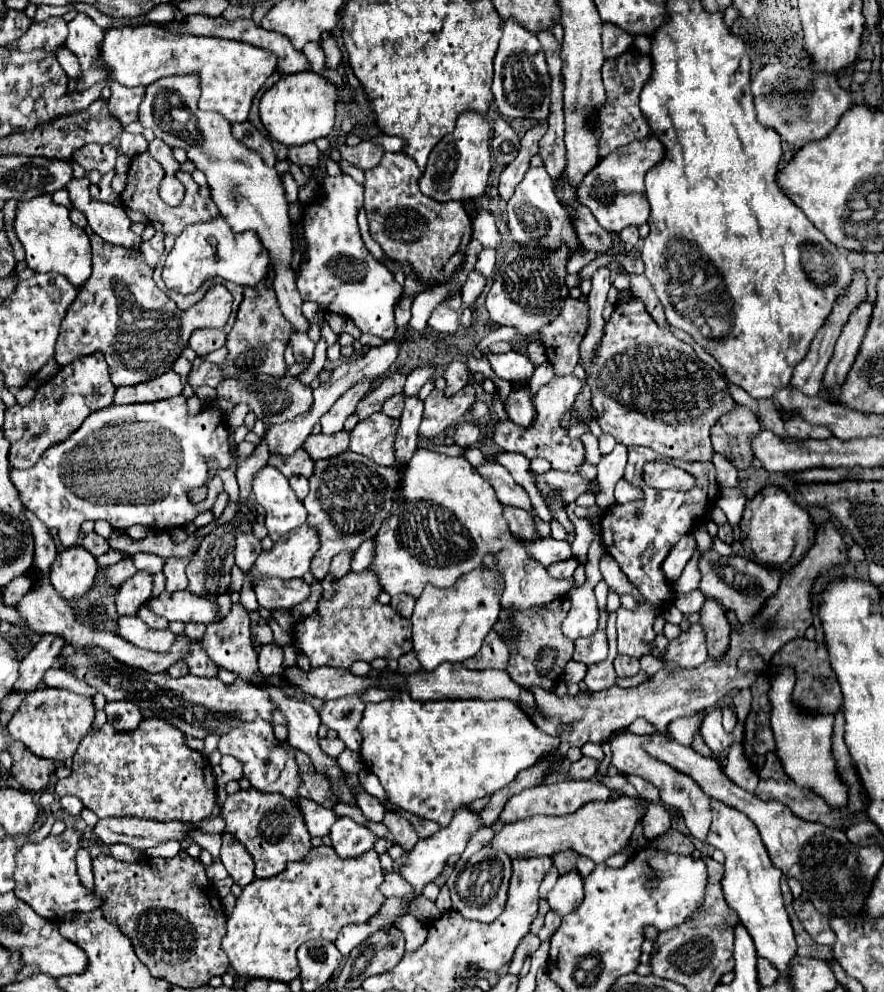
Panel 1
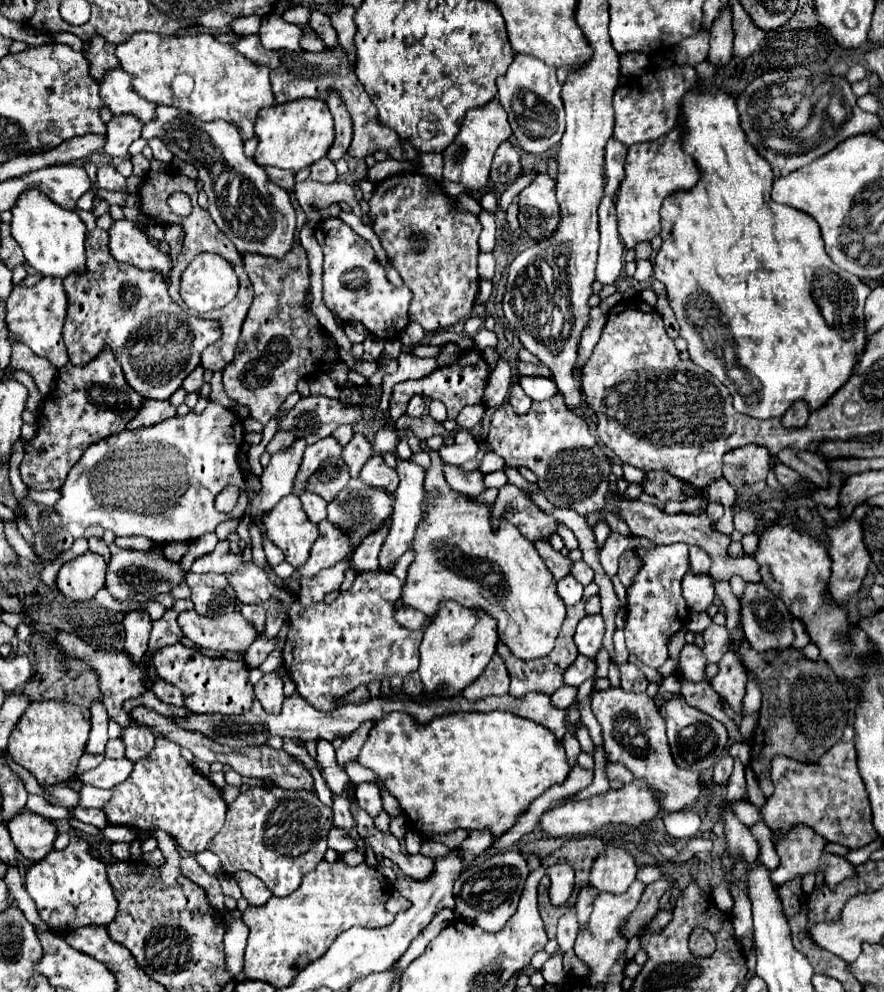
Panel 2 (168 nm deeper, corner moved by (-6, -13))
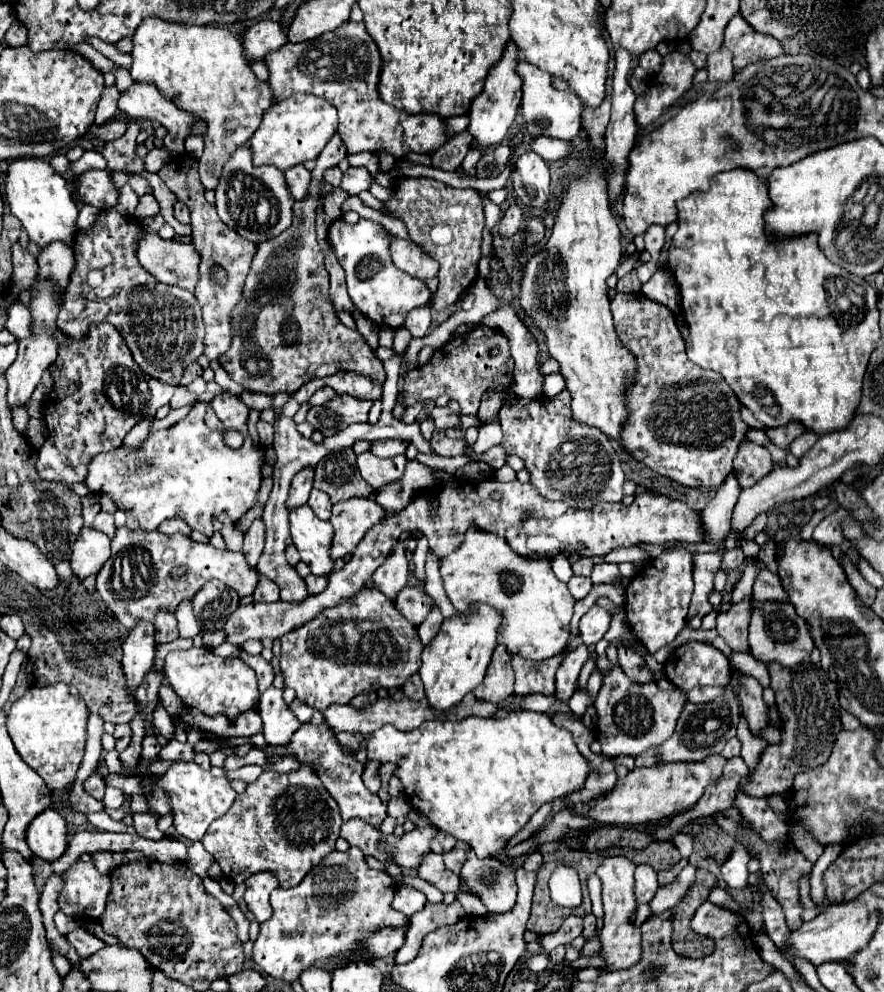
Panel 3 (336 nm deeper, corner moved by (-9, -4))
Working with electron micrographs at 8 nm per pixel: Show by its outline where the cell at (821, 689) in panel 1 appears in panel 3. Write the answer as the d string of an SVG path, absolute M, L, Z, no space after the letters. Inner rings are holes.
M768 663L766 667L770 675L770 687L776 695L776 709L782 723L782 741L764 749L750 777L750 783L744 787L750 797L768 797L772 793L784 795L792 787L792 779L796 773L810 771L826 763L834 741L842 731L842 705L838 699L838 689L830 681L826 671L816 665L804 667L804 663L800 663L798 667L782 667L778 663Z

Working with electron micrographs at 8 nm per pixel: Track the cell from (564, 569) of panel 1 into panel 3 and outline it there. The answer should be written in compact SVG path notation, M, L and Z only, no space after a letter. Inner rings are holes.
M574 575L568 581L568 589L570 589L574 599L584 599L588 595L588 591L592 589L592 581L590 581L590 577L576 577Z

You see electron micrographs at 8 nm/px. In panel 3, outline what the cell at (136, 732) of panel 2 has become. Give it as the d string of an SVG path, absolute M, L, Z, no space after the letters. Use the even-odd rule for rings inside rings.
M146 735L144 741L142 741L142 759L144 761L152 761L160 751L160 743L158 743L158 737L156 735Z

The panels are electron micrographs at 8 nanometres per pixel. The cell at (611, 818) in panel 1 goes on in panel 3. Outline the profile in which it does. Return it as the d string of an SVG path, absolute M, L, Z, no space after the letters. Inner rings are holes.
M606 857L596 871L596 875L602 881L602 899L604 899L604 927L600 935L602 943L602 959L608 963L608 971L624 969L640 959L640 926L633 925L630 928L628 917L636 907L634 901L634 869L636 865L626 857Z

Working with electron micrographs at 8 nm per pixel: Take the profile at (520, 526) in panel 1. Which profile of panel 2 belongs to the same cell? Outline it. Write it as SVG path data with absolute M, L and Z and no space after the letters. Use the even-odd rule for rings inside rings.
M549 542L535 544L535 550L539 552L539 556L547 564L547 568L553 572L553 578L555 580L565 578L571 572L571 560L565 558L565 556L561 556L557 550L553 550L553 546Z

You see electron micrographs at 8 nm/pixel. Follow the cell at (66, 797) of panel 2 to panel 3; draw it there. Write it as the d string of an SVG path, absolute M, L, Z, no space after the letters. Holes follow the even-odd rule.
M94 773L94 775L90 775L86 781L84 781L84 791L88 793L88 795L92 795L92 797L96 797L96 799L102 799L104 797L104 779L98 775L98 773Z

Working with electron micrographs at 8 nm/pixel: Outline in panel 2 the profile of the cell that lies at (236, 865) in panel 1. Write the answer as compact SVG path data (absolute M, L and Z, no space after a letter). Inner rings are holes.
M237 872L233 878L239 884L243 898L249 902L249 906L263 906L273 896L269 888L263 884L263 880L259 880L257 876L251 876L249 872Z

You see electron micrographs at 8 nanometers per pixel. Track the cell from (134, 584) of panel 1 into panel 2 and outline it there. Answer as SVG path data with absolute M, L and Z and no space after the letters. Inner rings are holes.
M145 610L129 612L125 614L123 626L125 626L125 654L131 658L133 664L139 664L143 660L143 654L147 652L151 618Z

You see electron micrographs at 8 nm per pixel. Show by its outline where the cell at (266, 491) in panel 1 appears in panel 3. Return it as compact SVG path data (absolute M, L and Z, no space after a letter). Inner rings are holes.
M310 505L294 507L294 511L290 511L290 535L302 561L310 565L314 575L328 575L334 569L328 555L334 535L332 525L318 519L314 511L310 511Z

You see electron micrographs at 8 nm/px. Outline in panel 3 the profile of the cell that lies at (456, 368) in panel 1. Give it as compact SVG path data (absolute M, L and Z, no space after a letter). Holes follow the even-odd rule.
M480 325L474 331L454 337L452 341L442 345L426 365L406 373L402 403L408 407L418 401L448 395L450 399L460 403L464 415L476 415L484 391L498 385L502 389L512 387L512 367L514 361L510 357L508 339L500 331Z

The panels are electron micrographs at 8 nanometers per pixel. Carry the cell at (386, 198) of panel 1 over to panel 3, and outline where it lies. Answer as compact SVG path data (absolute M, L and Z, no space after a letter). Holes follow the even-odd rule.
M400 177L390 193L390 199L384 203L384 213L388 217L400 219L408 227L410 241L420 245L426 255L438 261L438 291L430 299L434 311L444 311L454 307L462 295L472 287L478 277L478 259L482 245L484 229L484 207L482 197L476 189L454 189L442 181L426 177ZM436 223L444 223L452 229L452 243L440 247L430 239L430 229Z

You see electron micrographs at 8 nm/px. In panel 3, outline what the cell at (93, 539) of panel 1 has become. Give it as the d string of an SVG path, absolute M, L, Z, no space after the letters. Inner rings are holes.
M100 511L100 513L96 515L96 519L94 519L94 529L96 529L96 531L102 531L104 535L108 535L108 537L112 539L114 533L116 533L112 513L104 513L104 511Z

